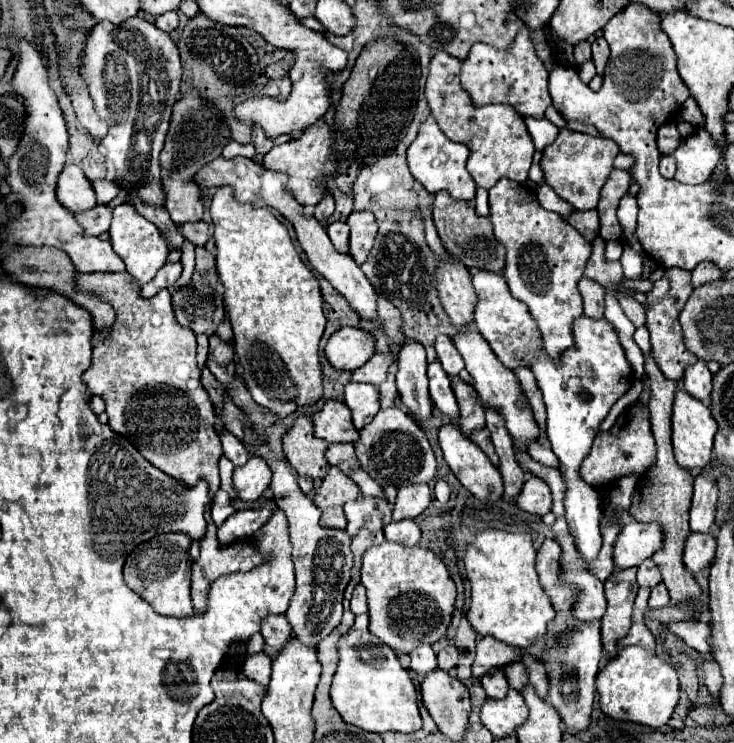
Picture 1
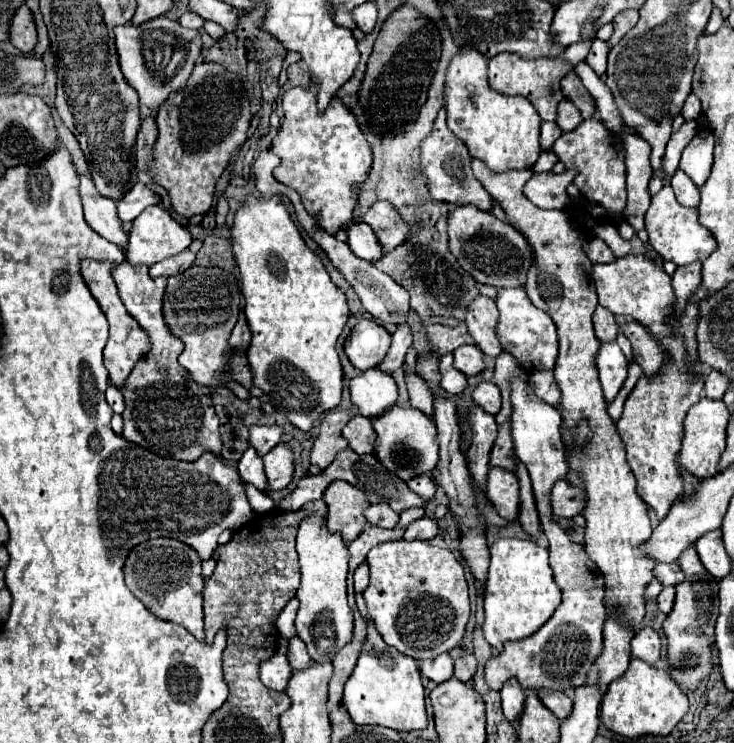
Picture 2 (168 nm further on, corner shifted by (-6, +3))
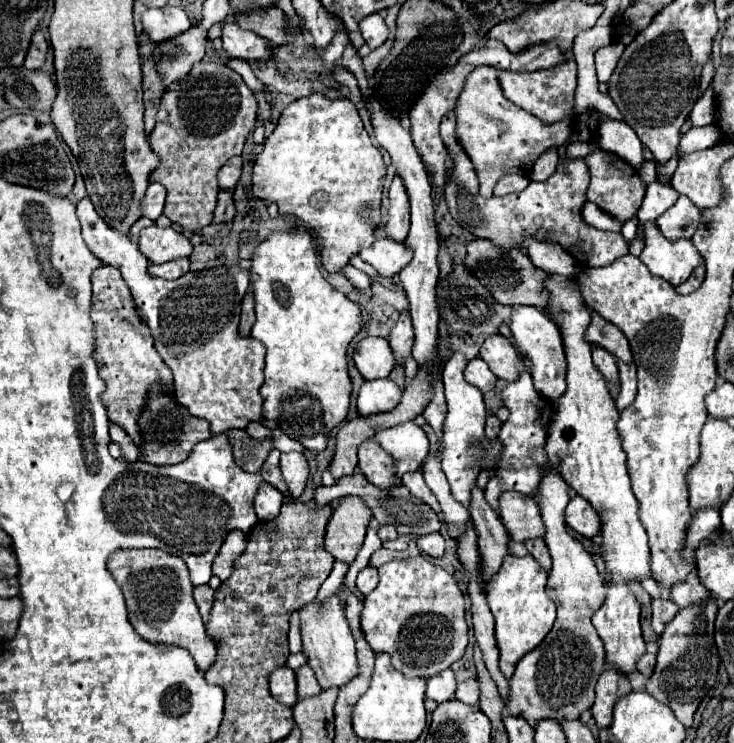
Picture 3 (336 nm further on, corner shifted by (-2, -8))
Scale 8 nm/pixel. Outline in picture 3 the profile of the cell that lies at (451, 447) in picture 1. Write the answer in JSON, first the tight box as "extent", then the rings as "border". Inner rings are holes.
{"extent":[499,490,543,542],"border":[[[509,490],[499,498],[499,516],[515,542],[525,542],[527,538],[543,536],[541,514],[531,496]]]}

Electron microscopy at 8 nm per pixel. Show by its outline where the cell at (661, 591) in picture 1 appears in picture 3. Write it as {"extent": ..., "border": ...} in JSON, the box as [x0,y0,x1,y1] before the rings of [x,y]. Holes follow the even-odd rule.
{"extent":[651,600,679,634],"border":[[[653,600],[653,618],[651,618],[653,630],[657,634],[661,634],[663,628],[667,626],[667,622],[673,620],[677,610],[679,610],[679,606],[673,604],[671,600]]]}

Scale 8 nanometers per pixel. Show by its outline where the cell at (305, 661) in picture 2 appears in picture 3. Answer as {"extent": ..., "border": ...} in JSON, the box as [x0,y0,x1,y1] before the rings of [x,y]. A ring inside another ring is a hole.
{"extent":[295,666,321,696],"border":[[[301,666],[295,670],[297,676],[297,694],[299,696],[315,696],[317,692],[321,692],[321,686],[315,680],[315,674],[309,666]]]}

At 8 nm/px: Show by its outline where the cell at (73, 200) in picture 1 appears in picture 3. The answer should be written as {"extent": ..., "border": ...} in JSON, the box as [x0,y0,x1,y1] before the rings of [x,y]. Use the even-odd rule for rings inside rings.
{"extent":[77,198,263,434],"border":[[[89,198],[77,202],[77,218],[83,228],[83,238],[89,250],[101,258],[105,264],[115,266],[121,270],[137,308],[141,308],[141,316],[155,338],[155,348],[163,362],[171,368],[175,380],[175,398],[183,404],[193,416],[205,418],[215,434],[225,432],[229,428],[245,428],[251,420],[261,420],[261,394],[259,388],[263,384],[263,354],[259,358],[259,346],[253,338],[241,338],[237,334],[239,314],[241,314],[241,300],[249,286],[249,272],[239,266],[219,266],[201,272],[187,272],[177,280],[163,280],[153,278],[147,272],[147,260],[139,252],[137,244],[131,242],[129,236],[117,232],[103,218],[95,212]]]}

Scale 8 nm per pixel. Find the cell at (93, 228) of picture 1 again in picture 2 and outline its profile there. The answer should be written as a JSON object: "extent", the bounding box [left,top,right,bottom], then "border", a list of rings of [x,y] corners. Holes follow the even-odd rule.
{"extent":[117,183,161,221],"border":[[[137,183],[121,201],[117,201],[119,219],[133,221],[143,209],[147,209],[151,205],[159,205],[159,201],[161,201],[159,193],[155,193],[153,189],[149,189],[143,183]]]}

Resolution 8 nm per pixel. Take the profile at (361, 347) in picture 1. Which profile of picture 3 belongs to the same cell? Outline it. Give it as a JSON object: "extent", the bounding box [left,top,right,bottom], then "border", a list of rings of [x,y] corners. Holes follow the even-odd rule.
{"extent":[353,336,395,380],"border":[[[367,336],[357,344],[353,352],[353,362],[365,380],[387,378],[395,366],[389,342],[385,338],[373,336]]]}

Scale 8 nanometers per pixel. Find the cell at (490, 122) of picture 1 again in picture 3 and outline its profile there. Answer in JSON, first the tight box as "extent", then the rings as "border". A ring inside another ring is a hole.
{"extent":[455,66,571,198],"border":[[[477,66],[465,80],[465,86],[455,106],[457,142],[463,146],[479,176],[479,194],[491,198],[495,184],[505,174],[529,174],[533,162],[551,146],[561,146],[571,136],[571,120],[555,124],[541,124],[539,118],[509,102],[497,84],[497,70],[493,66]]]}

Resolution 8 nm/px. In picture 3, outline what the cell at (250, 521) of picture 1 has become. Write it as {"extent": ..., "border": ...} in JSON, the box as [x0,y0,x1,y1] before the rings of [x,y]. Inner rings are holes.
{"extent":[313,472,441,536],"border":[[[361,472],[343,476],[333,486],[319,486],[319,488],[315,488],[313,502],[317,504],[317,508],[323,508],[323,506],[327,506],[333,500],[339,500],[343,496],[359,496],[369,506],[369,510],[373,512],[373,518],[379,524],[393,524],[399,534],[425,536],[425,534],[431,534],[431,532],[439,532],[439,528],[441,528],[441,520],[439,520],[439,526],[437,526],[437,514],[425,502],[415,498],[405,486],[397,486],[397,488],[393,486],[393,488],[383,490],[383,488],[373,486],[371,482],[367,482]]]}

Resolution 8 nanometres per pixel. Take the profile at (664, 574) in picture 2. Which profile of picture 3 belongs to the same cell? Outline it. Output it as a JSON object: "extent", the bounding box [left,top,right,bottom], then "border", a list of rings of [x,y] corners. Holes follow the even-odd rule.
{"extent":[669,582,711,608],"border":[[[677,582],[669,588],[669,600],[673,600],[675,604],[679,604],[679,608],[695,604],[695,602],[703,602],[707,600],[711,594],[703,588],[701,582],[689,584],[689,582]]]}

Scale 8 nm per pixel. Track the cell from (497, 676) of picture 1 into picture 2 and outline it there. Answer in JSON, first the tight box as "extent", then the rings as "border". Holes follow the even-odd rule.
{"extent":[501,681,525,725],"border":[[[507,681],[505,687],[501,689],[501,697],[503,697],[503,713],[505,719],[515,725],[517,717],[521,717],[521,709],[525,705],[525,693],[521,689],[521,685],[517,681]]]}

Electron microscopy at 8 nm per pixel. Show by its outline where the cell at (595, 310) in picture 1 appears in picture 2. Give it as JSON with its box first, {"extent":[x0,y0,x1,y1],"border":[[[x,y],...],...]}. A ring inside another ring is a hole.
{"extent":[593,307,619,341],"border":[[[597,307],[593,315],[595,335],[599,341],[615,341],[619,333],[619,325],[615,321],[615,315],[609,313],[605,307]]]}

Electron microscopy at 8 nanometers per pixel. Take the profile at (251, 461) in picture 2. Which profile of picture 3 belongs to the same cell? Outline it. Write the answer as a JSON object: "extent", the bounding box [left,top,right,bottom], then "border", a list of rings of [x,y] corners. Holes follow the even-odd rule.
{"extent":[253,482,283,520],"border":[[[261,482],[253,500],[255,512],[261,520],[273,520],[283,504],[283,494],[269,482]]]}

